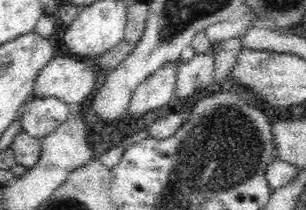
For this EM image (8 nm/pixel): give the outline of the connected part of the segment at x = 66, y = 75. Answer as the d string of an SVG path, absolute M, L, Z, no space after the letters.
M77 55L54 57L37 75L35 96L53 96L71 107L87 103L97 91L101 72L95 61Z

